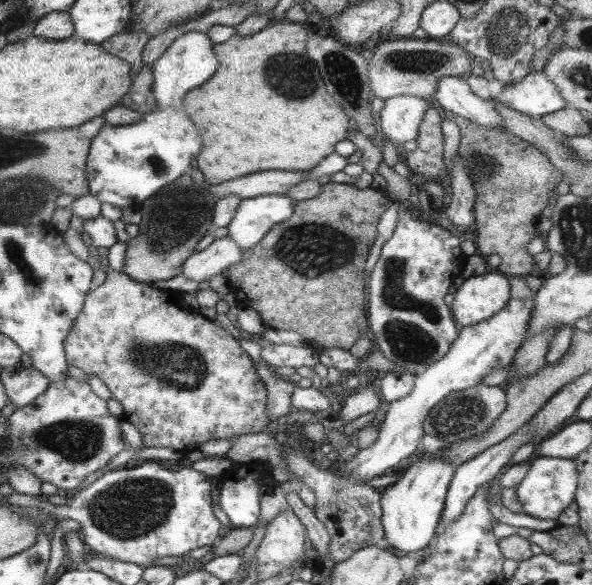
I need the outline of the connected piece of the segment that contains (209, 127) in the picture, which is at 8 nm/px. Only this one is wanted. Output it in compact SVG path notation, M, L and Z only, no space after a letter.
M288 19L272 20L271 23L263 28L260 32L250 36L240 36L238 33L234 33L226 42L222 44L213 45L213 51L218 59L218 66L216 72L210 77L208 82L204 82L202 86L190 90L190 94L186 94L182 98L182 114L188 116L196 128L198 128L198 134L202 136L202 150L196 158L202 174L204 174L205 182L207 184L218 185L228 182L229 180L236 180L236 178L242 178L246 174L254 174L254 172L260 172L260 170L308 170L310 171L318 163L326 158L329 154L333 154L334 146L337 142L346 139L346 131L348 130L348 124L350 124L350 117L340 109L340 105L334 102L334 99L326 92L324 81L319 73L317 64L310 58L307 51L308 36L312 33L308 32L308 28L304 23L297 23Z

